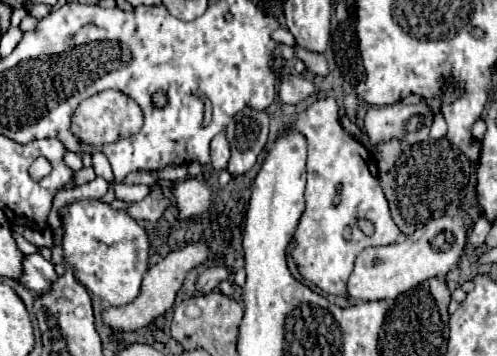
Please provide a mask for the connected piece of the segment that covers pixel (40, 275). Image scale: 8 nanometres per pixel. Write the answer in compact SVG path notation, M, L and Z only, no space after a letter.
M30 254L24 256L22 260L22 278L18 280L22 286L44 294L50 290L52 282L58 278L58 274L54 272L54 264L48 262L46 258L42 258L40 254Z

